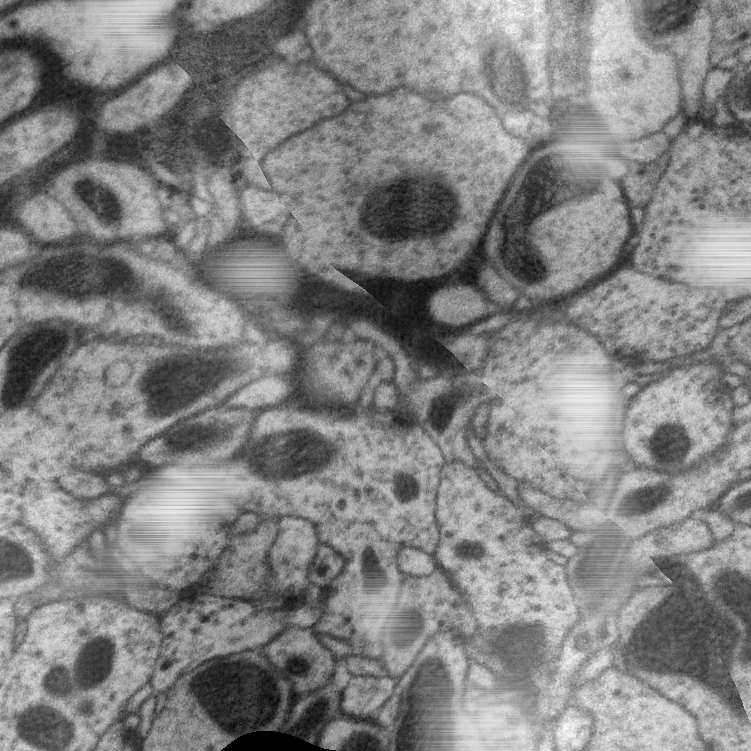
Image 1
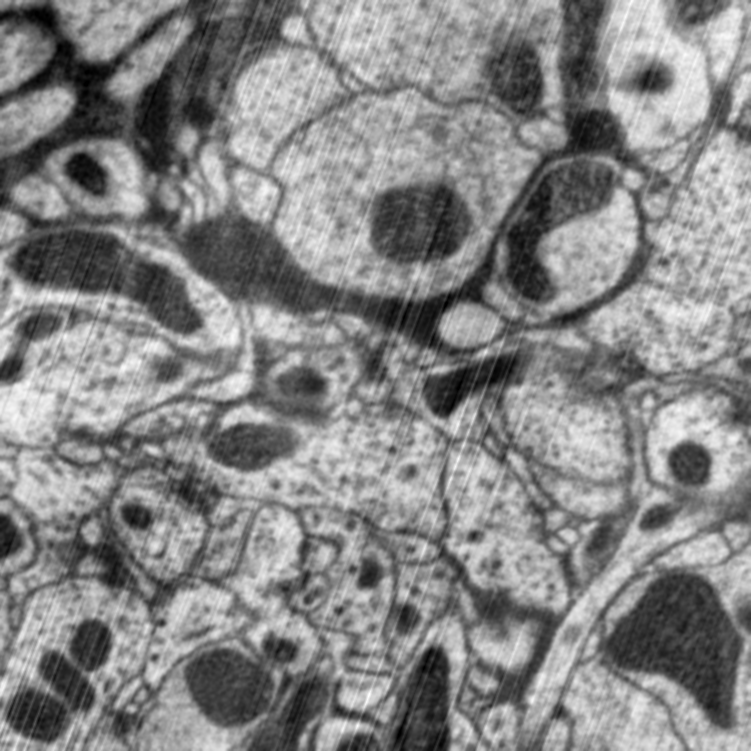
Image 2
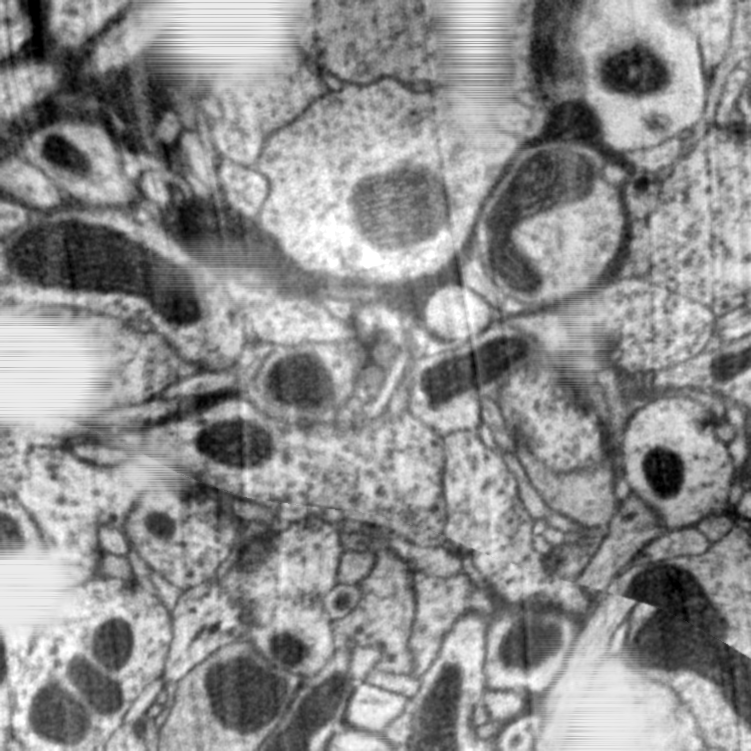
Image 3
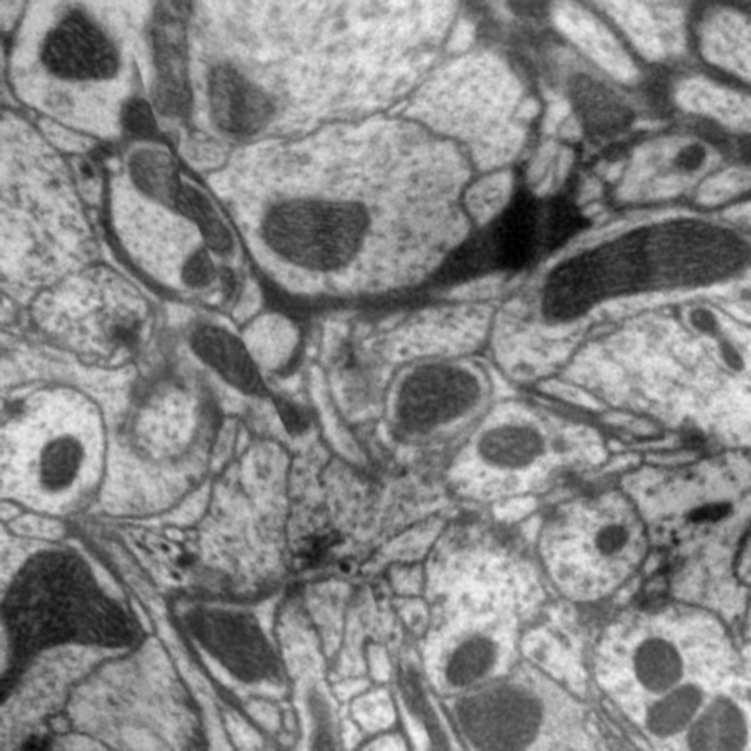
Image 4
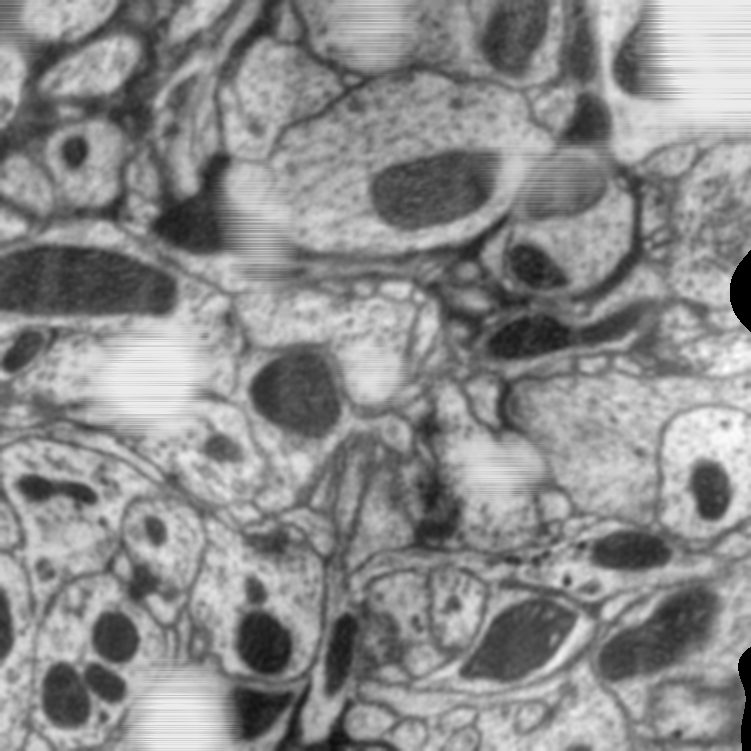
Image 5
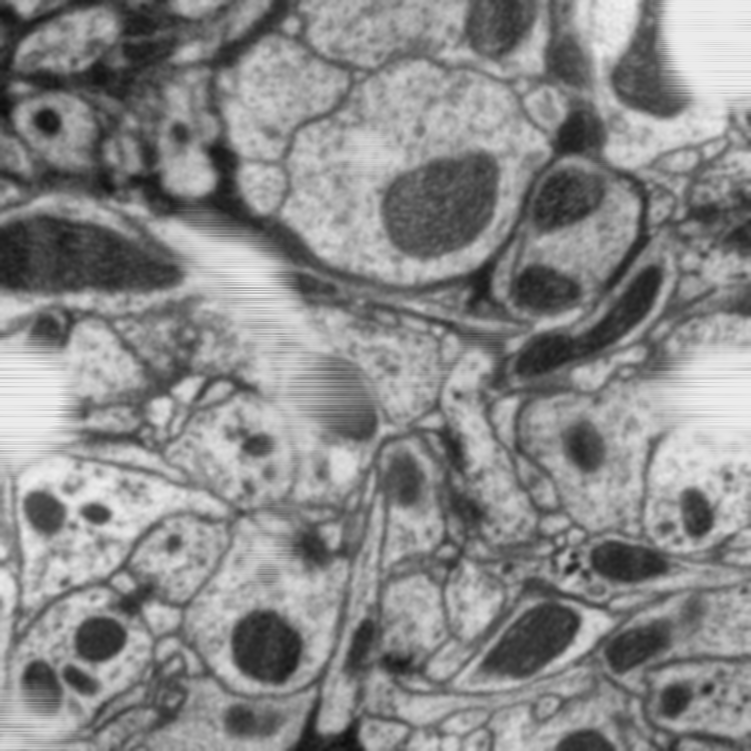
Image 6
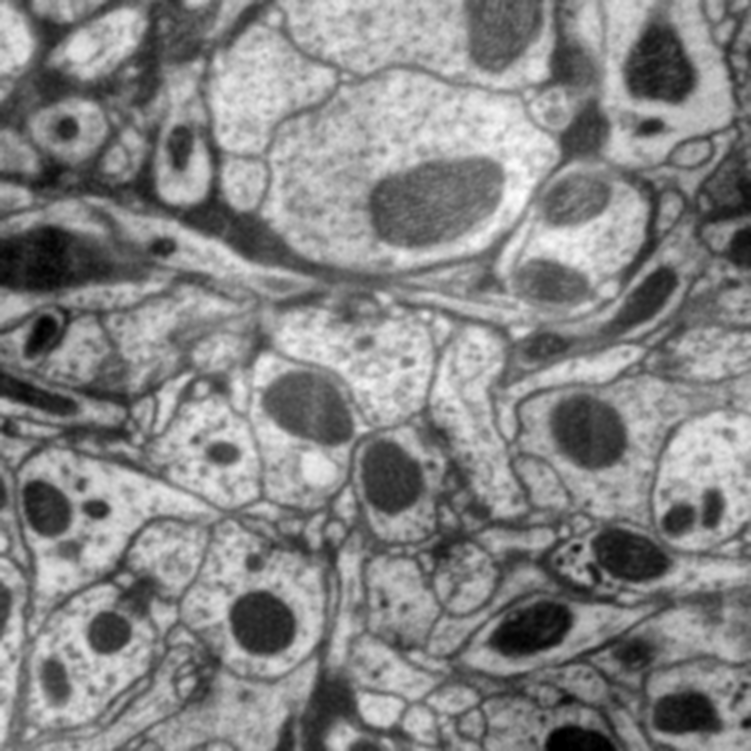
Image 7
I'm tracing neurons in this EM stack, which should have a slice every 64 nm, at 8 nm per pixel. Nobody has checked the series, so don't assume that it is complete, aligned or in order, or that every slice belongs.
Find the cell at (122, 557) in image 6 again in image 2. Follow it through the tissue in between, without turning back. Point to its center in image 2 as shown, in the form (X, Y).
(58, 495)

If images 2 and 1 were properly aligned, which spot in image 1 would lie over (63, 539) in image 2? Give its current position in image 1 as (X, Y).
(70, 563)

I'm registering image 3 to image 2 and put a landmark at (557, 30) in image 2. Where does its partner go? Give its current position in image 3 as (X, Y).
(530, 19)

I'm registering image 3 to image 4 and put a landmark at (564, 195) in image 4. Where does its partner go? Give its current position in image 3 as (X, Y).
(173, 188)

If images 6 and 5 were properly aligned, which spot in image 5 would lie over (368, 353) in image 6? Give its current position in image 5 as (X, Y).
(337, 332)

